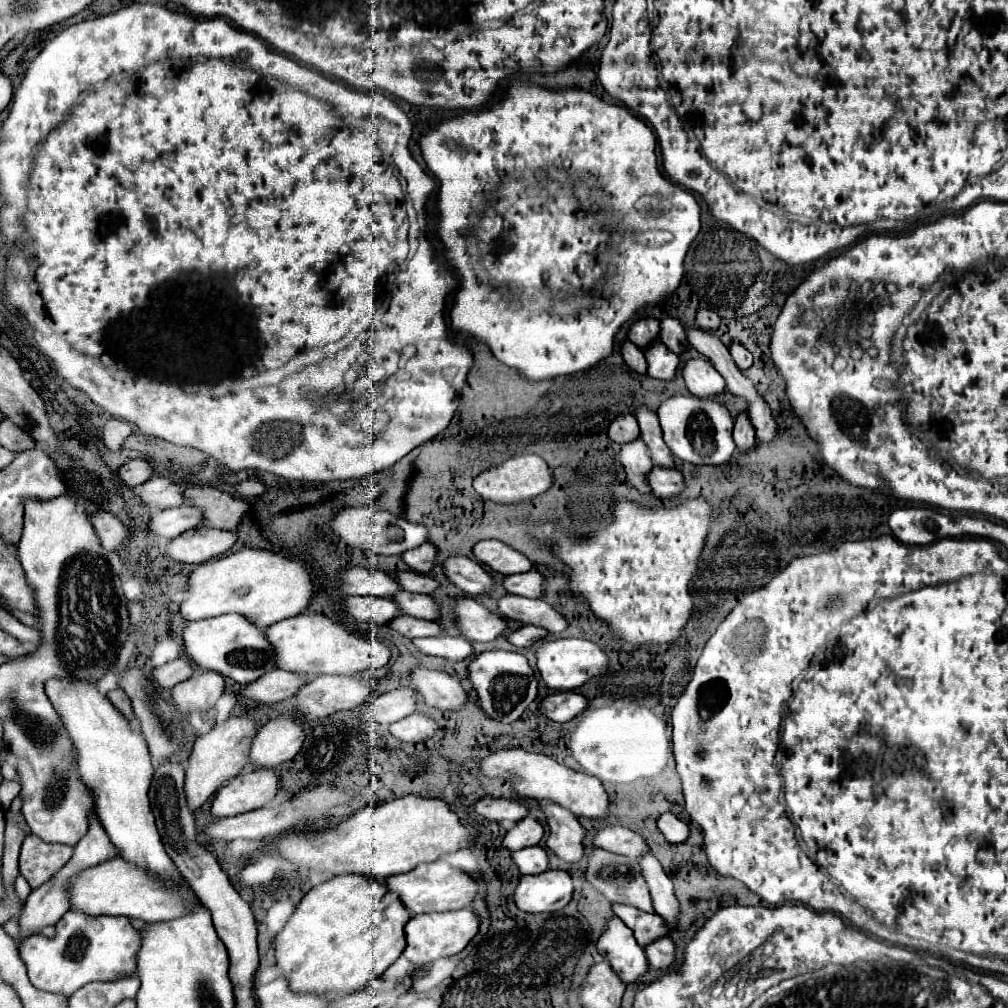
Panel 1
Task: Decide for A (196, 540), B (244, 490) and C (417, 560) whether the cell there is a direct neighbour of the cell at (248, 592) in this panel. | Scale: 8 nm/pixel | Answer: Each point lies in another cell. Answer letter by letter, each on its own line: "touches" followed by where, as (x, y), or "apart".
A: touches (209, 559)
B: apart
C: apart

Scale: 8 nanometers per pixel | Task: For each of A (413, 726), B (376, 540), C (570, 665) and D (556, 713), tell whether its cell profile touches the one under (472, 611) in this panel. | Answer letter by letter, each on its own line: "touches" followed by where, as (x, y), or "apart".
A: apart
B: apart
C: apart
D: apart

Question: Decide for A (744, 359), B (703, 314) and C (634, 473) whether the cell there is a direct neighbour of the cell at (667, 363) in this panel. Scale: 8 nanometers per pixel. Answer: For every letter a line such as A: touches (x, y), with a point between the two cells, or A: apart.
A: apart
B: apart
C: apart

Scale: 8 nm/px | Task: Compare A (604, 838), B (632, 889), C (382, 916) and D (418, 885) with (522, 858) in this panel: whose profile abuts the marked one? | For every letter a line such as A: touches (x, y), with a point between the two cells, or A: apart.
A: apart
B: apart
C: apart
D: apart

